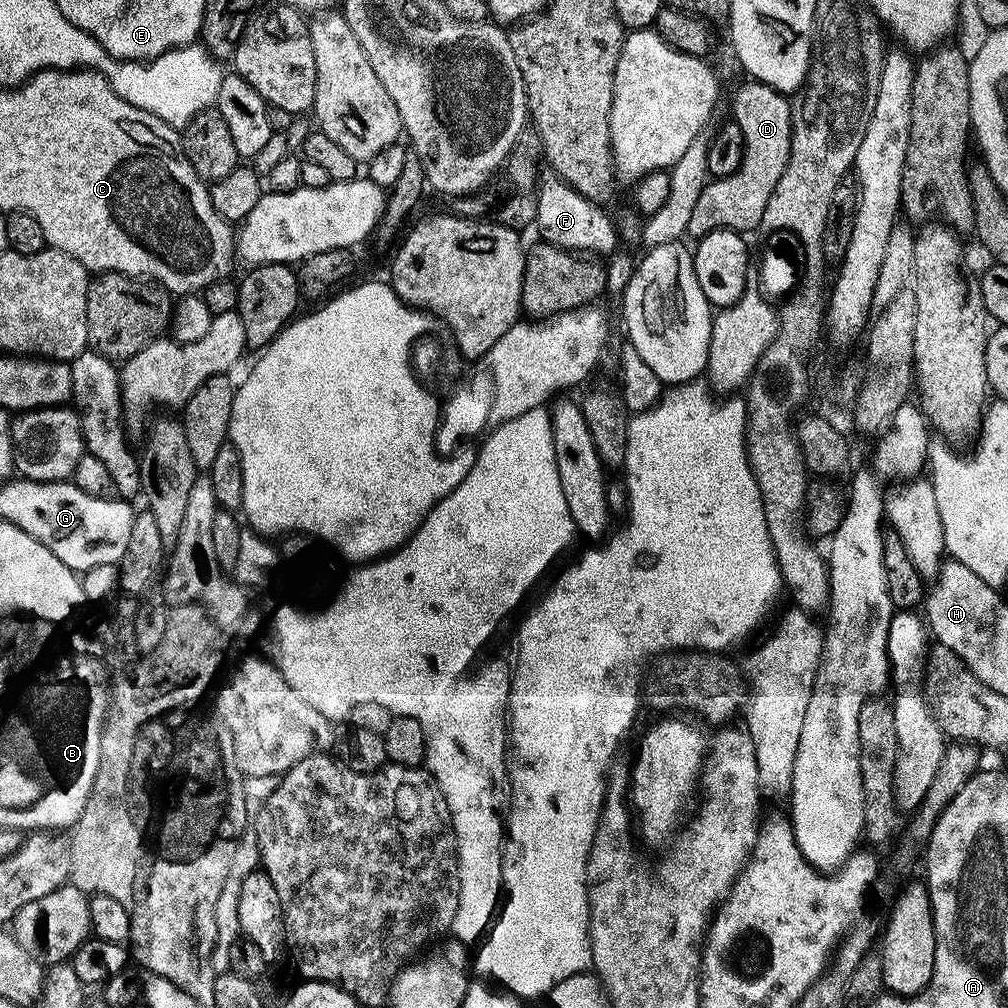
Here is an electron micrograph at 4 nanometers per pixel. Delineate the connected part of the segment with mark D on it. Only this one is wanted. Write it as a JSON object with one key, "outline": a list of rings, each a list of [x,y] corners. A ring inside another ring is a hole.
{"outline":[[[747,82],[732,96],[731,119],[742,130],[742,142],[744,143],[744,157],[734,170],[726,178],[717,180],[709,179],[704,185],[702,194],[698,194],[698,202],[690,213],[690,226],[687,235],[699,238],[710,234],[719,228],[728,228],[731,232],[748,234],[751,228],[760,228],[762,214],[766,214],[766,202],[770,202],[770,194],[774,194],[774,186],[778,186],[778,178],[786,170],[786,162],[790,158],[790,138],[792,137],[792,107],[787,95],[783,92],[776,92],[770,86],[759,82]]]}

